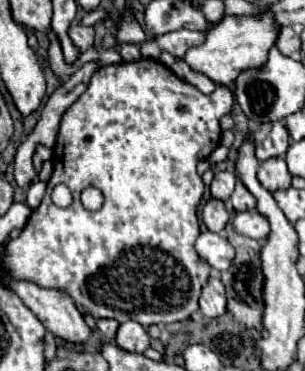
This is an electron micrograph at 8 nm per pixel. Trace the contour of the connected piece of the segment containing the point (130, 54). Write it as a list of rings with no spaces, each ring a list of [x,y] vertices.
[[[121,44],[118,51],[125,62],[137,61],[142,58],[139,46],[136,44]]]

